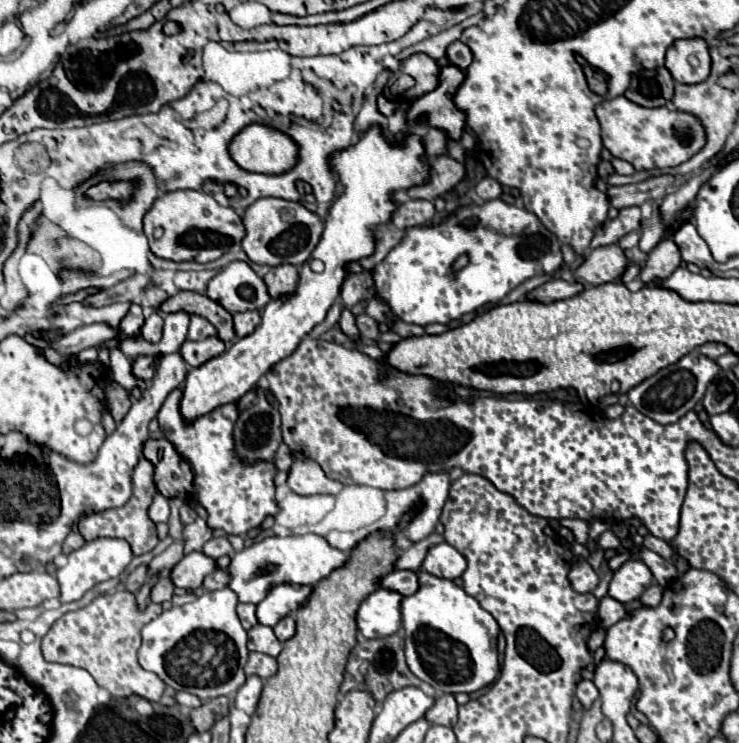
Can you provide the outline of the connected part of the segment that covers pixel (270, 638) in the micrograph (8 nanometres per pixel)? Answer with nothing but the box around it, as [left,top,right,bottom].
[248,626,282,658]

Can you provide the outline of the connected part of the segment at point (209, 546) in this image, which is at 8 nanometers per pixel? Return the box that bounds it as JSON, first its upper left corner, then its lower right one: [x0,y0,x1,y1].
[202,538,234,560]

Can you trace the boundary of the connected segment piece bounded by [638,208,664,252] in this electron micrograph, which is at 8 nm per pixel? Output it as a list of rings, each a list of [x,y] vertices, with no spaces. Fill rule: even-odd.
[[[654,208],[654,214],[650,220],[642,220],[642,238],[640,238],[640,250],[642,252],[650,252],[660,240],[662,240],[662,232],[664,232],[664,226],[662,226],[662,220],[658,216],[658,210]]]

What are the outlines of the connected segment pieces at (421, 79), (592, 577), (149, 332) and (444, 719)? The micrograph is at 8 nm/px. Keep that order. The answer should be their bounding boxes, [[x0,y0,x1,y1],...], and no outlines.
[[402,54,440,100],[568,560,598,594],[140,312,162,342],[424,694,458,726]]

